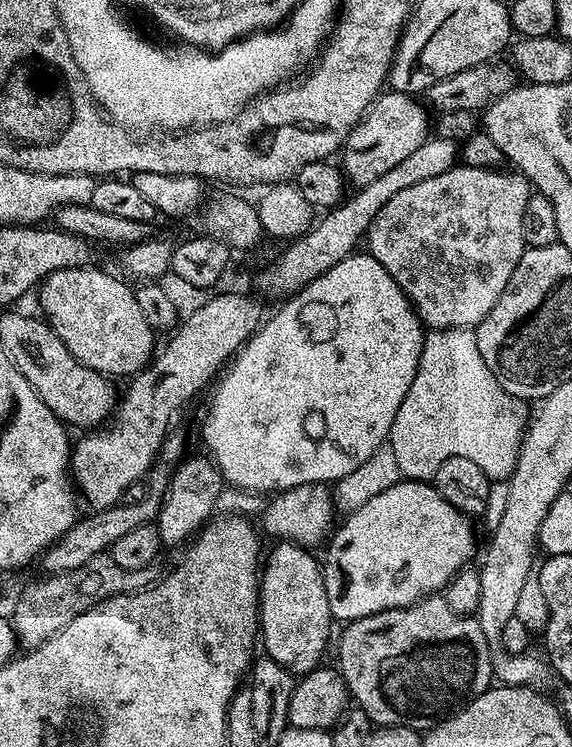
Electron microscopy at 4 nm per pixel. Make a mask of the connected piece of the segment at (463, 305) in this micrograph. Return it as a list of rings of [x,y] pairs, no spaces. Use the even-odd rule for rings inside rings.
[[[454,167],[446,174],[438,174],[438,178],[398,190],[378,210],[369,226],[367,251],[382,262],[386,274],[404,291],[425,329],[475,329],[494,310],[494,302],[502,298],[502,290],[506,290],[506,282],[510,282],[510,274],[514,274],[514,266],[522,258],[526,247],[522,238],[522,213],[529,195],[528,181],[515,171]]]

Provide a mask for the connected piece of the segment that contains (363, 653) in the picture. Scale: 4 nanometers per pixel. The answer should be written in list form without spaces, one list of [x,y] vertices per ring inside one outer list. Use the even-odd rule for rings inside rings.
[[[440,594],[425,596],[424,599],[417,600],[409,608],[391,608],[361,620],[351,621],[345,627],[348,629],[340,636],[340,664],[338,663],[338,671],[344,677],[344,685],[347,686],[355,707],[364,711],[372,719],[373,725],[399,726],[417,730],[431,729],[433,726],[447,720],[457,710],[468,707],[474,698],[481,696],[494,684],[494,655],[492,656],[491,650],[488,649],[488,636],[484,633],[484,628],[479,622],[481,623],[475,615],[459,616],[454,614],[454,610],[450,610],[450,606],[445,602],[443,595]]]

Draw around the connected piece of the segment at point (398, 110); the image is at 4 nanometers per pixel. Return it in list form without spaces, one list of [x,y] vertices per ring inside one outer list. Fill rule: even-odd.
[[[381,91],[369,106],[365,116],[346,138],[342,149],[342,157],[344,156],[342,171],[351,183],[352,180],[356,183],[357,189],[364,188],[370,182],[374,182],[374,178],[386,174],[386,170],[398,166],[398,162],[402,162],[402,158],[409,156],[410,150],[414,150],[417,143],[425,139],[426,132],[423,128],[425,105],[415,104],[412,100],[415,99],[407,92]]]

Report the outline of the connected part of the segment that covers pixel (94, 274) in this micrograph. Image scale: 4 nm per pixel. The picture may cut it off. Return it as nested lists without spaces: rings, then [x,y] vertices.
[[[63,268],[48,275],[39,285],[43,319],[62,338],[62,342],[90,370],[103,376],[128,376],[148,367],[153,359],[152,327],[138,306],[135,291],[115,280],[108,272],[96,268]]]

